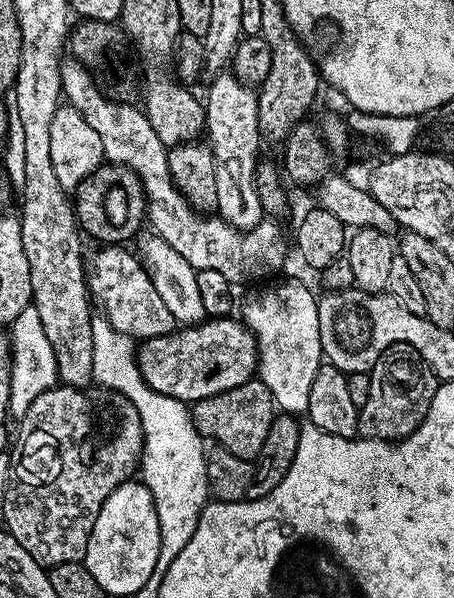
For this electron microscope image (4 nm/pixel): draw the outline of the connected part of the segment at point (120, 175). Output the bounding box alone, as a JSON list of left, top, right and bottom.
[74,163,147,245]

